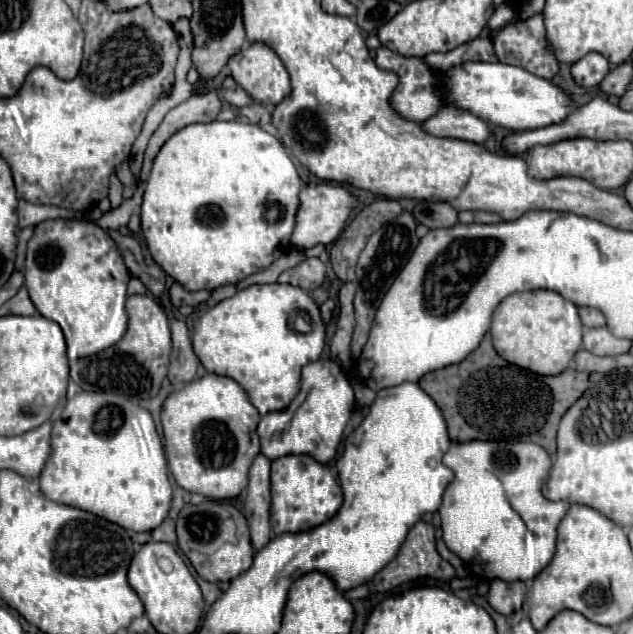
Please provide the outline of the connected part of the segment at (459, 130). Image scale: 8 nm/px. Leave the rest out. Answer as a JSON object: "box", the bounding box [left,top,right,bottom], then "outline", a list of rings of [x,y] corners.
{"box":[422,106,490,144],"outline":[[[442,106],[442,112],[438,112],[434,120],[422,122],[422,128],[426,128],[426,132],[430,132],[432,136],[470,140],[476,144],[486,142],[486,138],[490,136],[490,128],[484,120],[476,118],[474,114],[462,108],[452,106]]]}

